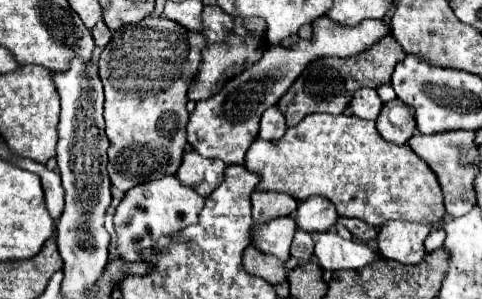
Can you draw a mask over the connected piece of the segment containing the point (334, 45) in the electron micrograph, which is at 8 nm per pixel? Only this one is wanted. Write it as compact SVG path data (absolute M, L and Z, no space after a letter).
M320 16L312 24L310 40L300 38L296 48L268 46L264 56L252 68L248 68L248 72L240 72L240 76L232 78L218 94L210 96L208 100L196 102L196 110L192 112L186 128L188 144L204 158L220 158L224 164L244 164L244 156L258 136L258 122L262 112L282 98L282 94L310 62L326 56L358 56L388 34L390 26L386 26L384 20L364 20L356 26L340 26L334 24L334 20L328 16Z

